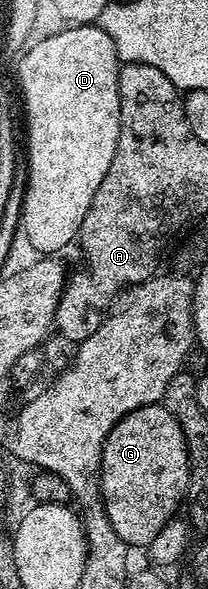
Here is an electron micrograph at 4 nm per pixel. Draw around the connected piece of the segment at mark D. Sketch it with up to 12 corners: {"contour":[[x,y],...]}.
{"contour":[[64,26],[19,57],[22,229],[80,235],[120,134],[114,38]]}

